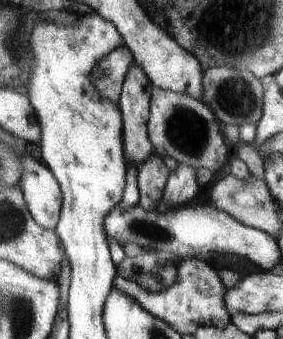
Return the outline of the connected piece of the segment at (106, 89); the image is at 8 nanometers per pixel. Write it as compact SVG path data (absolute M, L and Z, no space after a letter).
M125 45L117 47L97 63L97 71L93 71L91 81L95 83L101 96L118 105L120 91L133 63L135 63L135 56Z

